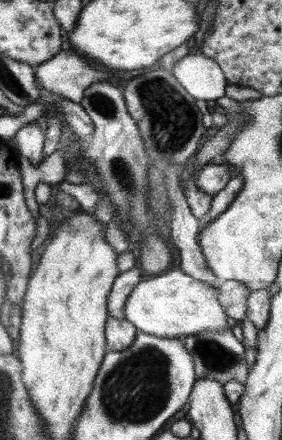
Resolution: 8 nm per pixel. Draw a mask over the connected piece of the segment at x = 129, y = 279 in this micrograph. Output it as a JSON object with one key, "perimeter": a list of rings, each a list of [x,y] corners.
{"perimeter":[[[137,265],[117,275],[117,279],[113,281],[112,289],[109,291],[109,317],[113,316],[113,318],[119,319],[125,318],[125,313],[123,312],[125,302],[127,298],[129,298],[131,292],[133,292],[135,285],[143,280],[143,278],[145,278],[144,273]]]}

